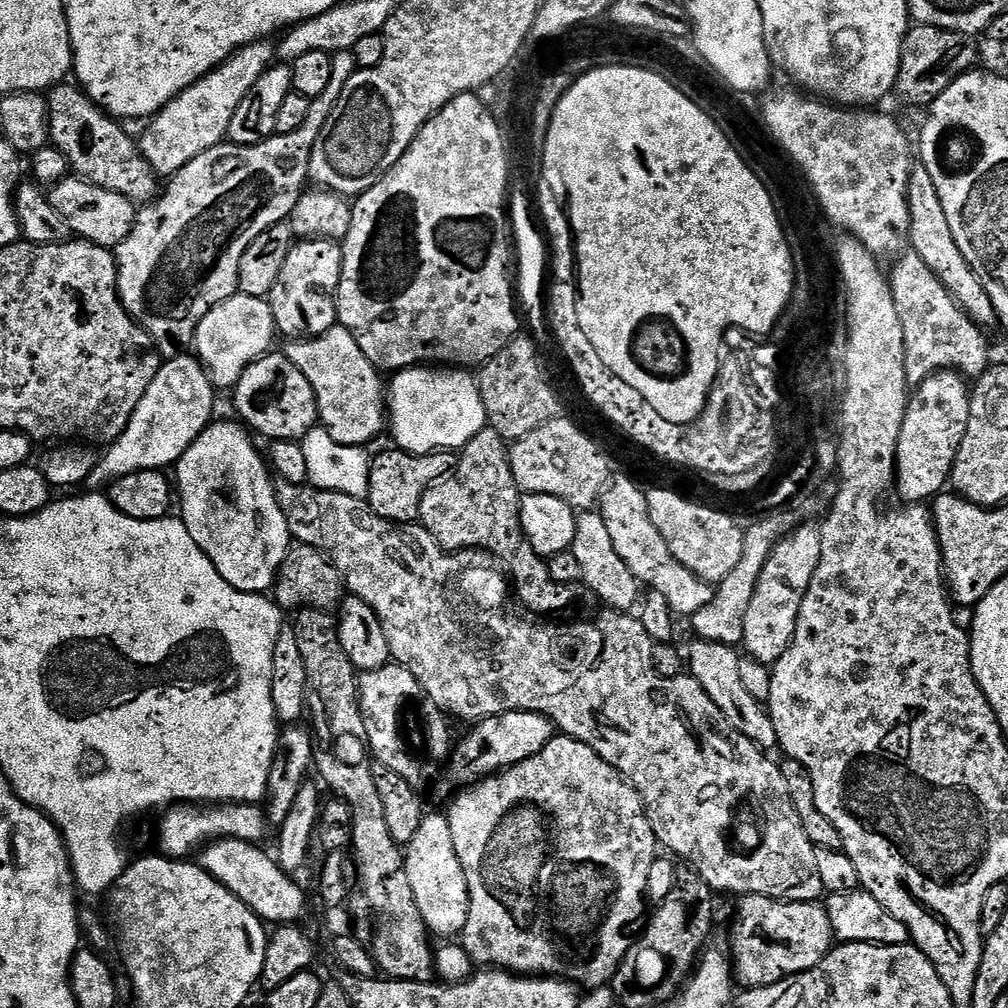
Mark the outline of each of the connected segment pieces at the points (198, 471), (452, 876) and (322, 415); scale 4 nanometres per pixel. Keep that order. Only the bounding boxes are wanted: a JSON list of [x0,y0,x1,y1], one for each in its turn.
[[174,422,290,594],[402,815,470,938],[286,326,386,446]]

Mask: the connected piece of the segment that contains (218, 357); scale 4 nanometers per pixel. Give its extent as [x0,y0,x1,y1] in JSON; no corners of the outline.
[194,294,278,390]

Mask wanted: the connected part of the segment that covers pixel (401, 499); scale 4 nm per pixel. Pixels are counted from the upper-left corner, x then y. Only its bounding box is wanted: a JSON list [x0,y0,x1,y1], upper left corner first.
[366,450,458,524]

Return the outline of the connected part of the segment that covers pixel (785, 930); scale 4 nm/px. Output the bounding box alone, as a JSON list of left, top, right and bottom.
[730,896,834,989]

